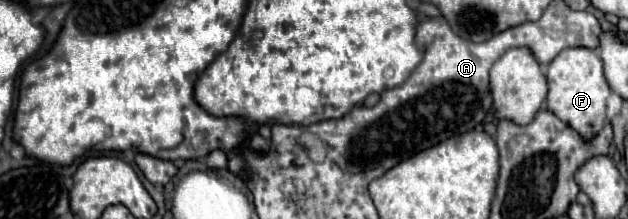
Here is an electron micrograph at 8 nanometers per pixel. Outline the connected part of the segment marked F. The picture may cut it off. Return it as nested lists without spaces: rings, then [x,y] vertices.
[[[566,48],[562,50],[546,68],[548,98],[546,106],[556,114],[566,126],[578,132],[586,142],[590,142],[606,124],[606,98],[612,94],[608,82],[604,80],[602,60],[596,50],[590,48]]]

